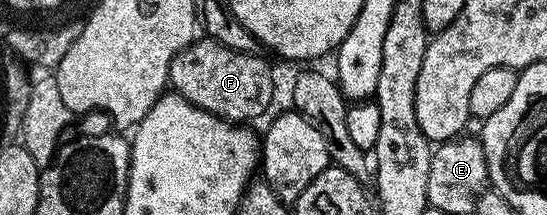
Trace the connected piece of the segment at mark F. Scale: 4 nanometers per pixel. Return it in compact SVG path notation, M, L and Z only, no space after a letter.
M204 36L190 43L174 60L170 60L170 72L168 81L175 93L182 95L190 104L202 108L219 118L225 118L227 122L248 124L251 118L260 118L268 110L272 102L272 93L276 90L276 82L272 79L272 70L264 58L259 58L259 53L246 50L235 50L226 44L216 42L213 38Z

